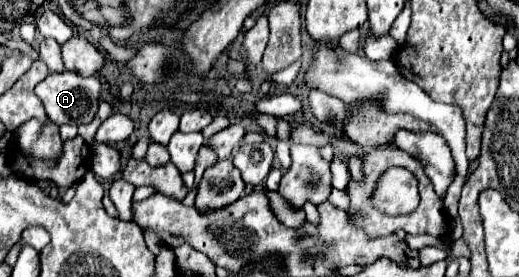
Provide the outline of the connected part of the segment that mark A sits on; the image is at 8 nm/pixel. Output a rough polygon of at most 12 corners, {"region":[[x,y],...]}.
{"region":[[50,73],[34,89],[58,125],[90,123],[100,81]]}

